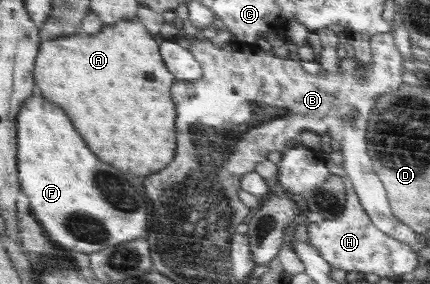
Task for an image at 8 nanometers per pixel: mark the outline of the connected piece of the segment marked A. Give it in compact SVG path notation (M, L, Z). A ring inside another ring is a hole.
M138 19L121 21L115 25L106 25L104 30L98 34L81 34L79 32L72 36L55 37L53 40L48 39L43 42L41 53L38 55L35 74L38 91L47 99L59 103L61 107L65 107L65 111L69 111L69 115L71 115L73 123L77 123L77 129L81 131L81 135L85 135L85 139L89 139L89 145L93 147L93 151L97 151L97 155L101 155L101 159L105 159L107 163L113 163L117 169L131 171L135 175L153 175L153 173L163 171L169 165L169 161L173 159L173 155L175 155L175 103L171 101L169 87L177 79L169 71L168 64L162 54L162 39L153 35L153 32L143 22Z

